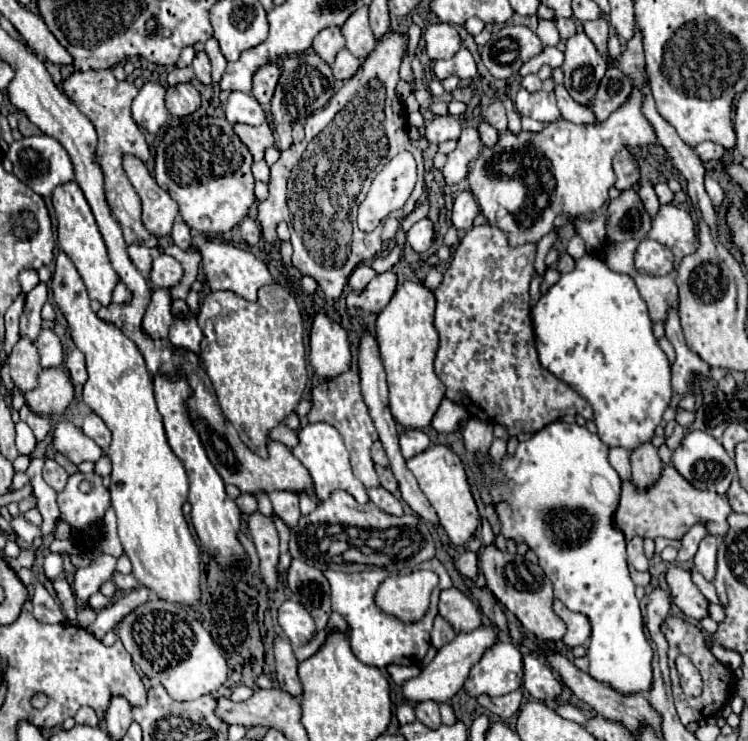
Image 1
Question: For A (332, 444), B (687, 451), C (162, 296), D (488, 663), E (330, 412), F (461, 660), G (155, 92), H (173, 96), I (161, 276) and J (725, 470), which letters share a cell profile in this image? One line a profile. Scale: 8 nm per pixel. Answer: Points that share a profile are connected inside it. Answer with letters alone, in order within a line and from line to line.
A
B J
C
D
E
F
G
H
I

